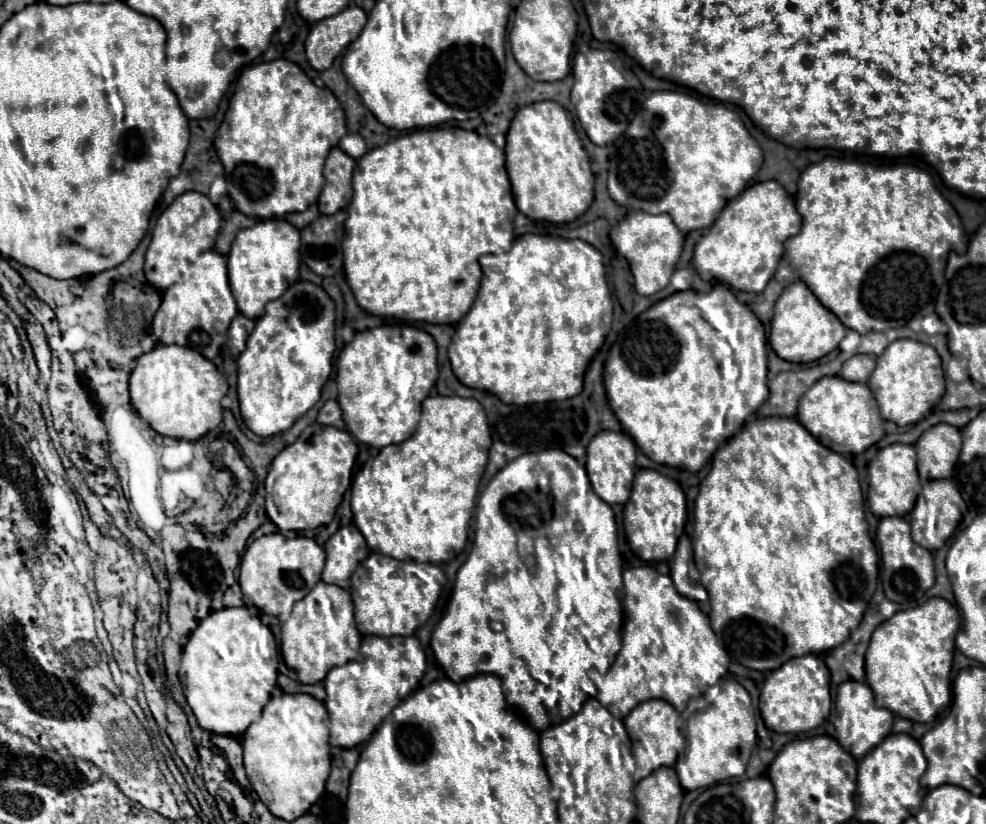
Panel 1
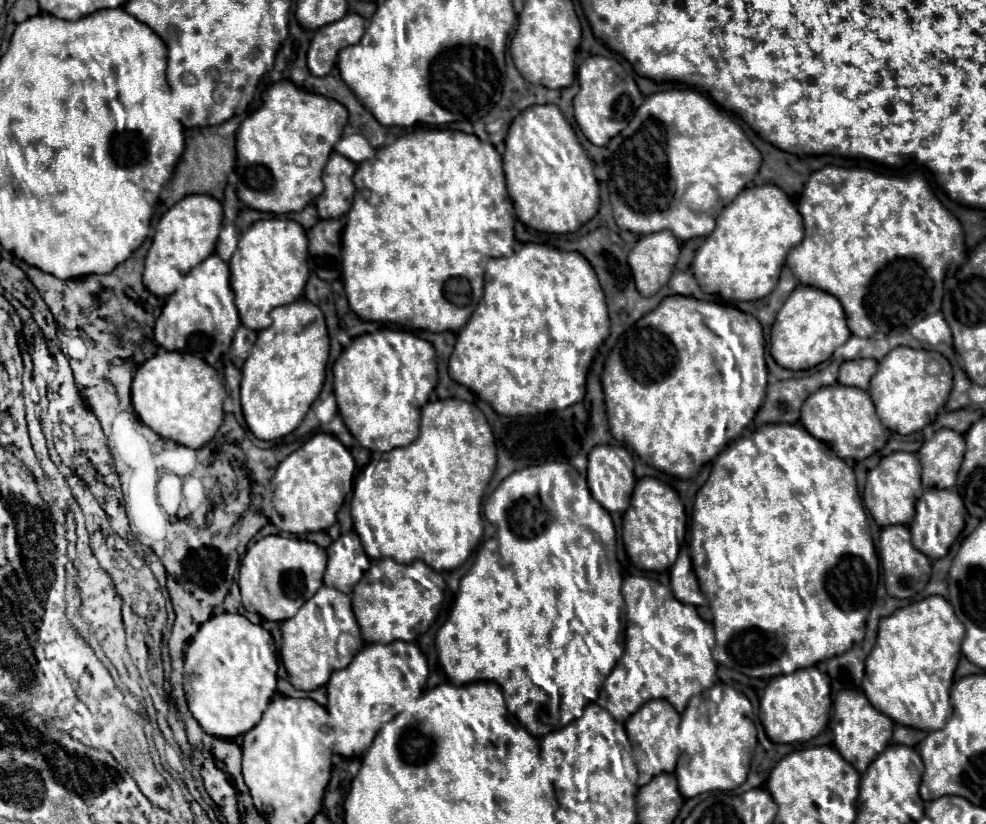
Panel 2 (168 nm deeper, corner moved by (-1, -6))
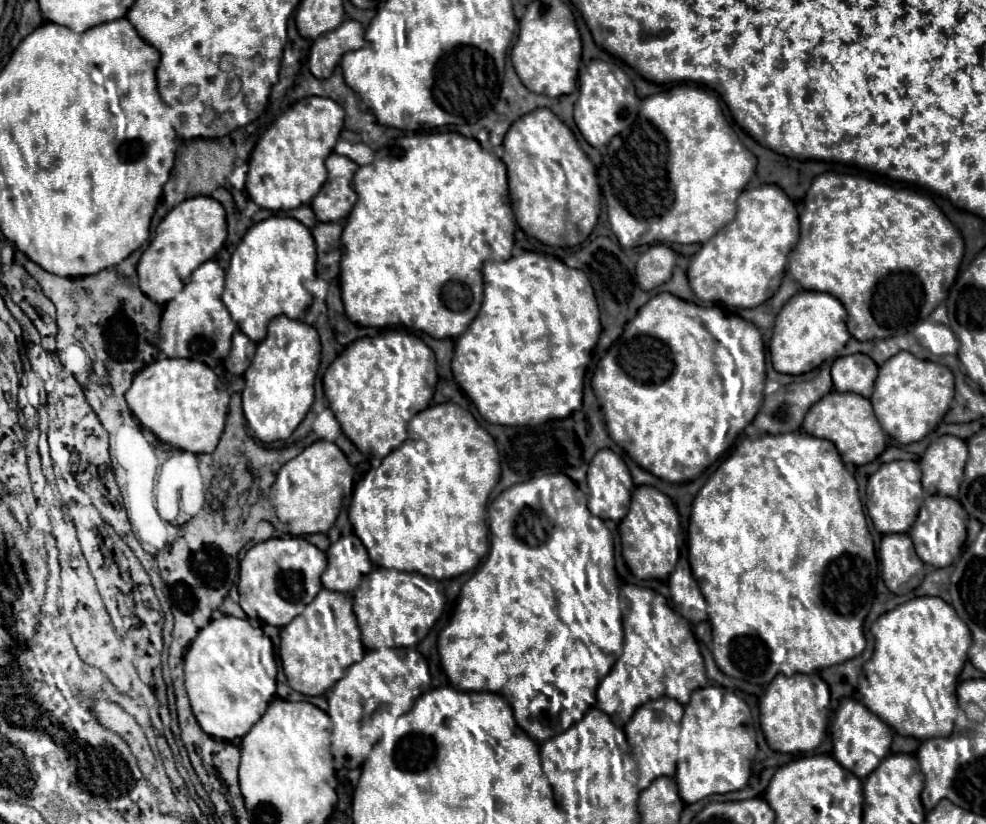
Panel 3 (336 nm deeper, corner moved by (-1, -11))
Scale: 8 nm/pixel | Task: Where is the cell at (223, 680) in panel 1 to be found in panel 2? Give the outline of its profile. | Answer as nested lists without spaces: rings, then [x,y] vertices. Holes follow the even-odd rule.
[[[224,612],[212,616],[208,622],[200,626],[196,636],[190,640],[184,658],[184,670],[192,675],[189,693],[185,693],[188,708],[192,716],[200,722],[204,732],[218,738],[236,738],[260,722],[264,708],[268,706],[270,698],[277,691],[277,671],[279,660],[274,640],[268,630],[260,624],[252,624],[242,614]]]

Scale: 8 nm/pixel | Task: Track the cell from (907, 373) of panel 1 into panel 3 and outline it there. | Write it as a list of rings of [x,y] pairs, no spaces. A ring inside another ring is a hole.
[[[908,351],[890,357],[878,373],[874,393],[870,397],[882,429],[898,443],[914,443],[936,429],[954,399],[954,377],[946,365],[924,361]]]

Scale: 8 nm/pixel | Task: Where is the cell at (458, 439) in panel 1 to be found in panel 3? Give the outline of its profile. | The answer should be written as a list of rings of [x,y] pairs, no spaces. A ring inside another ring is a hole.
[[[442,403],[442,405],[432,405],[424,411],[420,411],[412,421],[410,421],[410,443],[404,443],[402,447],[398,447],[396,451],[392,451],[388,457],[382,459],[382,465],[376,469],[374,479],[372,481],[359,481],[354,487],[354,497],[350,503],[350,523],[354,527],[354,533],[360,537],[360,541],[364,543],[364,547],[368,549],[370,561],[378,567],[386,567],[386,569],[398,569],[398,571],[408,571],[408,573],[420,573],[432,579],[452,579],[458,577],[462,573],[468,573],[470,569],[474,569],[480,559],[486,555],[488,551],[488,527],[486,527],[486,505],[488,505],[488,497],[490,491],[494,489],[494,485],[500,479],[500,461],[498,461],[498,449],[496,443],[492,439],[492,435],[478,425],[478,421],[472,417],[470,411],[462,409],[456,403]]]

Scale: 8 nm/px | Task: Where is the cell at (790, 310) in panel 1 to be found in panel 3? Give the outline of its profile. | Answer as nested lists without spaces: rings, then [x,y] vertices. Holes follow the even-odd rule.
[[[800,291],[778,313],[770,341],[770,359],[776,371],[788,375],[808,373],[844,349],[850,333],[846,329],[846,309],[830,293]]]

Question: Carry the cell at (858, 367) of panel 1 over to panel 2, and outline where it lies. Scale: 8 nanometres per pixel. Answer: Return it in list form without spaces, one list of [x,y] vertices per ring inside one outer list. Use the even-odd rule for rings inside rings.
[[[860,358],[860,360],[846,360],[840,366],[838,382],[844,386],[856,386],[866,390],[870,384],[870,378],[876,374],[876,360],[872,358]]]

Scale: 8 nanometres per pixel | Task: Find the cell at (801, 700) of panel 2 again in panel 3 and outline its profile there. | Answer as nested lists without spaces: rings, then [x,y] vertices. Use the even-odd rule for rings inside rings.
[[[776,675],[768,685],[766,695],[760,703],[760,727],[766,735],[768,745],[780,753],[806,753],[820,745],[826,733],[830,691],[828,685],[816,675]]]

